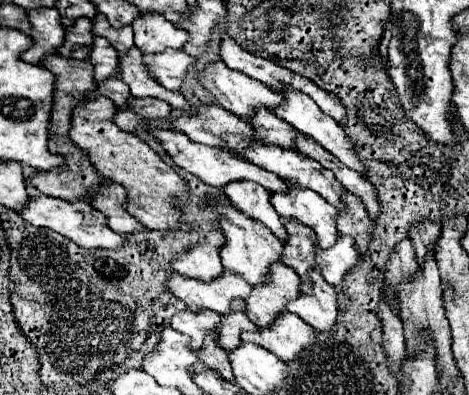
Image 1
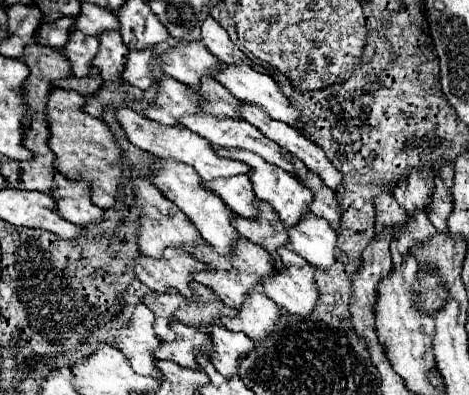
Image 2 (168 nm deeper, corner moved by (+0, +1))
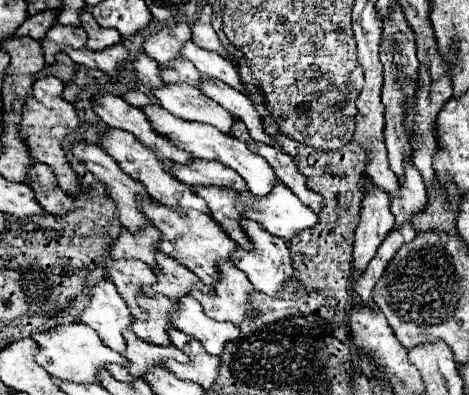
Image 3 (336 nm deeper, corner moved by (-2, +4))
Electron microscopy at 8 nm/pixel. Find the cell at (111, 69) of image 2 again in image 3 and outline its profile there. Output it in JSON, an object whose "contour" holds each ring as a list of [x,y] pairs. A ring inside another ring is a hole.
{"contour":[[[85,6],[81,10],[79,20],[81,20],[81,28],[87,32],[87,44],[85,46],[89,50],[101,50],[101,48],[107,48],[107,46],[113,46],[113,44],[121,42],[121,36],[119,36],[117,30],[113,30],[113,28],[101,28],[93,20],[91,6]]]}

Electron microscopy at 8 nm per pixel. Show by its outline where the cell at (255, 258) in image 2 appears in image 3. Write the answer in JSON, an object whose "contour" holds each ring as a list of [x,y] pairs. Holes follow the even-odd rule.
{"contour":[[[137,198],[137,208],[161,232],[161,242],[157,244],[157,248],[167,256],[179,260],[191,272],[195,272],[207,286],[215,286],[219,278],[217,262],[229,260],[229,254],[237,248],[237,244],[221,230],[221,226],[203,212],[193,212],[193,210],[181,212],[181,208],[169,208],[157,200]]]}

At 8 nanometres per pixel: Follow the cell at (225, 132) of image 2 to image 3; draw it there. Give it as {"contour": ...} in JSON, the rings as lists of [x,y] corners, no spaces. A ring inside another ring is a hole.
{"contour":[[[175,82],[155,88],[155,98],[177,118],[211,124],[225,134],[229,134],[229,128],[233,126],[233,116],[225,112],[225,108],[221,108],[217,102],[197,92],[197,88],[189,84]]]}

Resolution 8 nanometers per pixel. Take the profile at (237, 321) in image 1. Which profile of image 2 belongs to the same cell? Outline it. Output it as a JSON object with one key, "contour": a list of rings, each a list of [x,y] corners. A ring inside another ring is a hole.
{"contour":[[[201,283],[195,285],[195,291],[201,295],[199,301],[191,301],[187,309],[179,309],[175,315],[189,327],[199,329],[201,333],[209,333],[209,327],[219,323],[223,317],[235,317],[237,311],[229,309],[211,289]]]}

